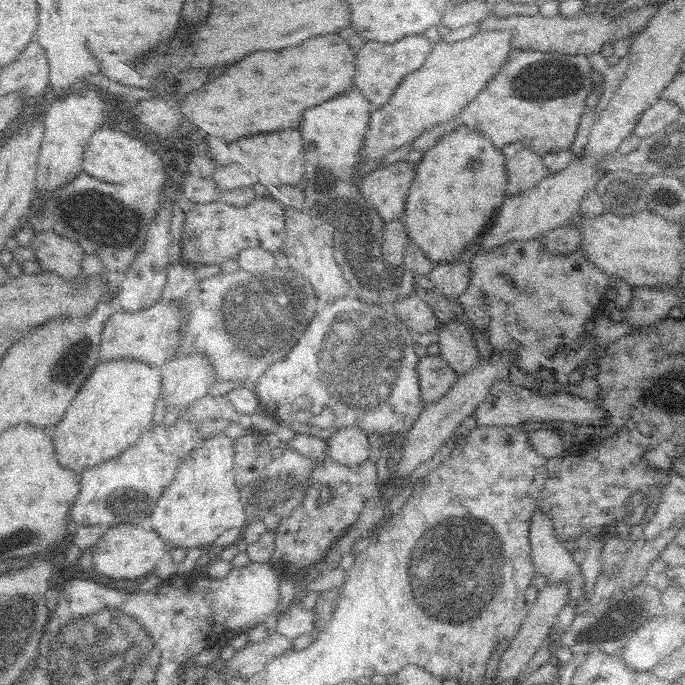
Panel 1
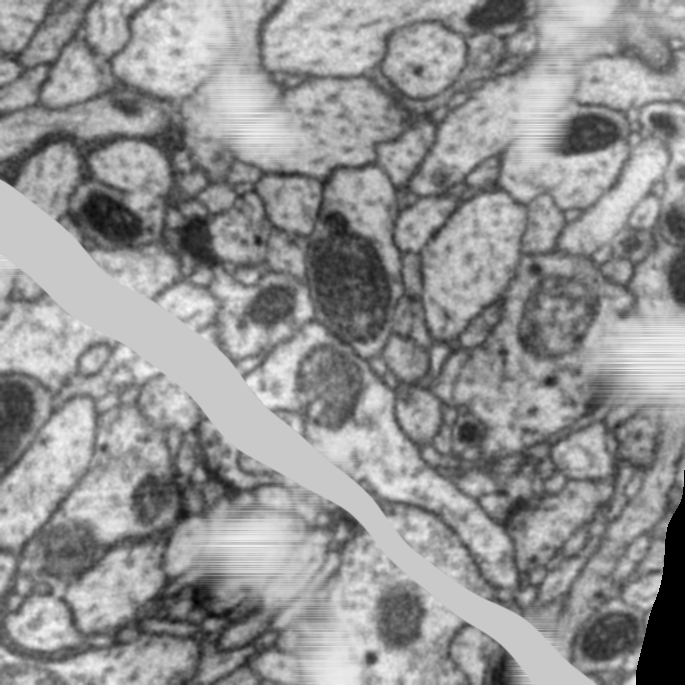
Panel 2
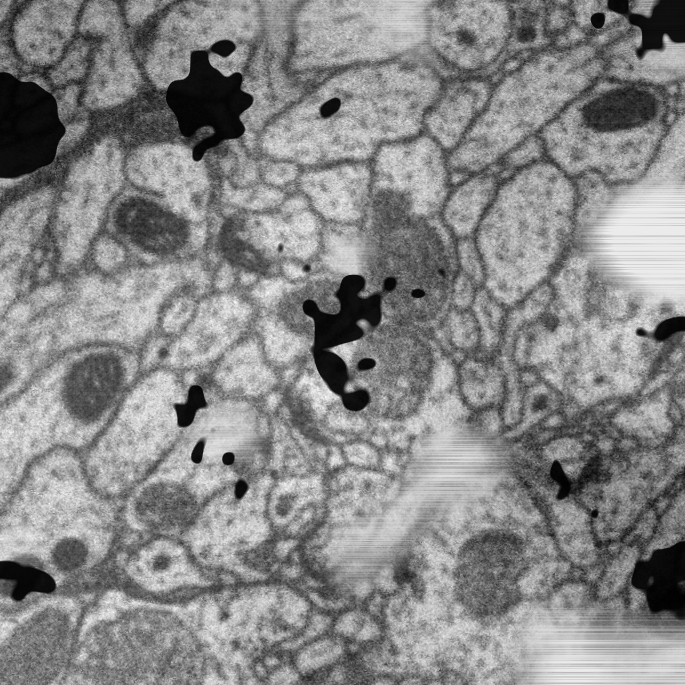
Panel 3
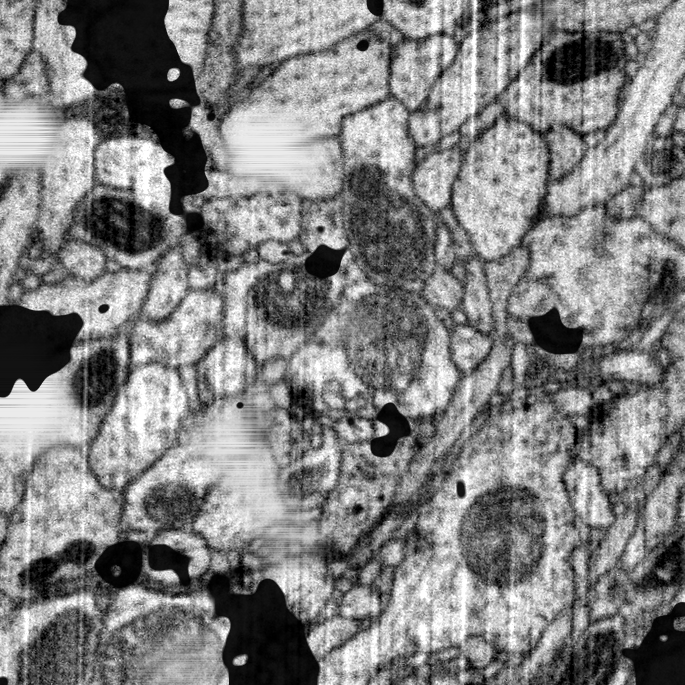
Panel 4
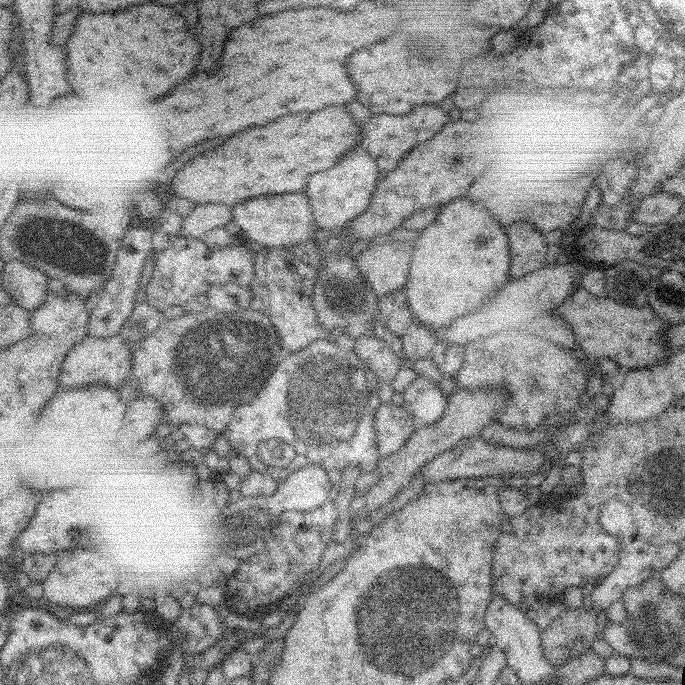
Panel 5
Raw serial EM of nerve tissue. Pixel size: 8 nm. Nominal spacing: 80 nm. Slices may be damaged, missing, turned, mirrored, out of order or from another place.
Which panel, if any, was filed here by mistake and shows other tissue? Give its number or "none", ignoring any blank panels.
none

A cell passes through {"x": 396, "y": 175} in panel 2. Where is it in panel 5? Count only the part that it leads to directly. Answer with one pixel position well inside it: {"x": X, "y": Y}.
{"x": 387, "y": 138}

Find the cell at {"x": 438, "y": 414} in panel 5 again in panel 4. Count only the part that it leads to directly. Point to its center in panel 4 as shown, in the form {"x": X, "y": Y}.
{"x": 477, "y": 305}

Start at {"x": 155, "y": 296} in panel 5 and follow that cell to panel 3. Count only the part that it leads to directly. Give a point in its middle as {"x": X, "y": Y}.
{"x": 294, "y": 231}

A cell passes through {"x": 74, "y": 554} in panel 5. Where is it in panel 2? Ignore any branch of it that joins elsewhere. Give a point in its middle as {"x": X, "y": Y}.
{"x": 40, "y": 625}

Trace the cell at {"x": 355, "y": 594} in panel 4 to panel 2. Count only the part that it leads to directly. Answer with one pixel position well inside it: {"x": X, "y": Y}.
{"x": 284, "y": 668}

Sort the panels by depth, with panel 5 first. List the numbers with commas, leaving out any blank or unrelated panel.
5, 1, 4, 3, 2

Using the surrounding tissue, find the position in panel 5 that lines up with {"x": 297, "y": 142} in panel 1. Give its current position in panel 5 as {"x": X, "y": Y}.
{"x": 308, "y": 211}

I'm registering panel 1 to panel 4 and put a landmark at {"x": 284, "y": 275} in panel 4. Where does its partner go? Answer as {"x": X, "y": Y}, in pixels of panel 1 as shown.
{"x": 268, "y": 288}

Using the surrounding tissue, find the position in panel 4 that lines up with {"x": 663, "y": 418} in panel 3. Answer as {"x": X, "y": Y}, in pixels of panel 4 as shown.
{"x": 661, "y": 365}

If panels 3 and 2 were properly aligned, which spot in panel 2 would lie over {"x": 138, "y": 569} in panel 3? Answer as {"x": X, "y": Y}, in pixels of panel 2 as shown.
{"x": 19, "y": 621}

